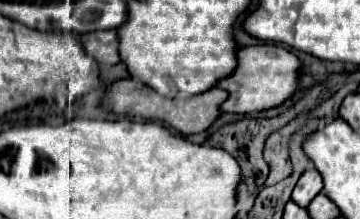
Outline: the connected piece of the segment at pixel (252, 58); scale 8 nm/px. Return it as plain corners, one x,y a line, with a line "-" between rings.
261,44
261,46
247,46
237,52
239,66
237,72
217,86
229,92
229,100
221,106
223,112
231,114
253,114
265,112
285,104
289,98
295,96
299,90
299,72
301,62
299,58
279,44

